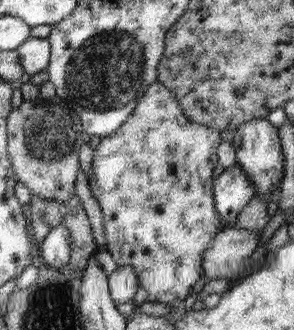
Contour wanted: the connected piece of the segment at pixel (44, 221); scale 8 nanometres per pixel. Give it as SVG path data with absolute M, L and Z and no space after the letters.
M32 198L30 205L29 221L31 230L33 230L33 238L40 244L51 232L51 229L55 229L63 222L62 215L59 213L60 204L55 200L45 201L41 198Z

